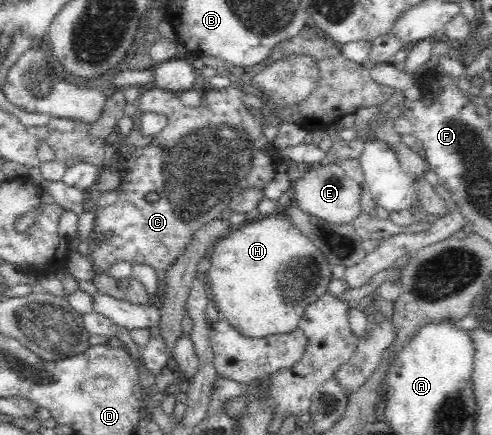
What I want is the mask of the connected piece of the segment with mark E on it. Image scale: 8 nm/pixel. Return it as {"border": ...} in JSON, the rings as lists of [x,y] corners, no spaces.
{"border":[[[328,162],[327,165],[317,164],[303,168],[302,177],[293,183],[290,195],[304,212],[310,212],[334,224],[348,224],[362,208],[360,192],[362,192],[360,184],[348,177],[340,166]]]}

